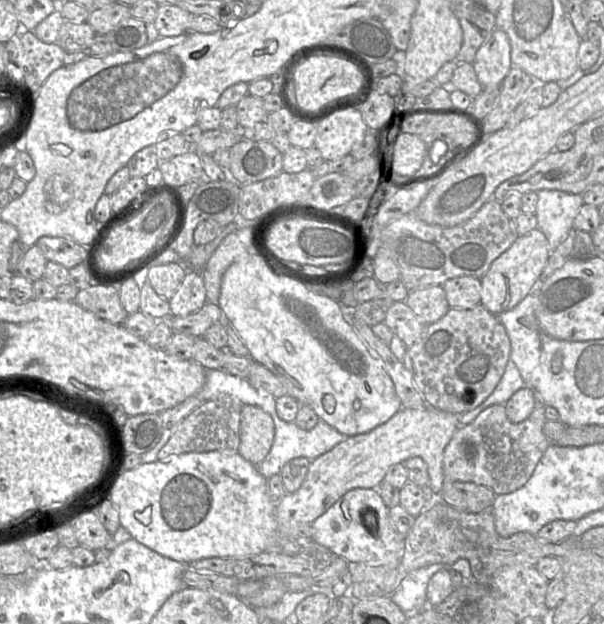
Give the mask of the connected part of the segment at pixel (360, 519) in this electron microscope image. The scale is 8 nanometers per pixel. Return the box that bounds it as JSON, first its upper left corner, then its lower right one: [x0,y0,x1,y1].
[311,489,404,566]

